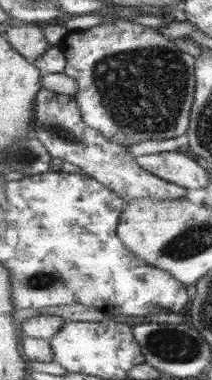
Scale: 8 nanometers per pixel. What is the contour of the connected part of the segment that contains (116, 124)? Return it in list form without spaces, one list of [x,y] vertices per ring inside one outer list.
[[[114,20],[87,30],[68,32],[61,46],[67,57],[64,73],[78,80],[75,98],[88,126],[102,132],[112,142],[124,146],[148,139],[176,139],[187,133],[196,93],[196,57],[182,51],[158,28],[127,20]]]

